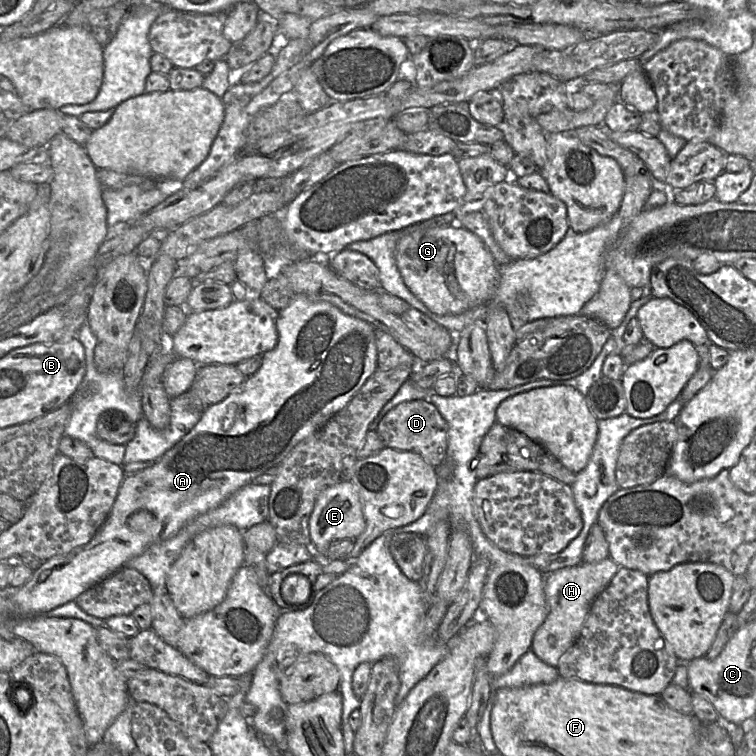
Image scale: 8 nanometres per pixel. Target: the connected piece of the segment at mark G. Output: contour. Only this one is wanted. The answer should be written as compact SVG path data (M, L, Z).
M421 223L406 227L395 249L397 268L409 290L437 315L454 315L474 307L490 304L499 286L499 266L484 242L468 229L455 224L426 228Z

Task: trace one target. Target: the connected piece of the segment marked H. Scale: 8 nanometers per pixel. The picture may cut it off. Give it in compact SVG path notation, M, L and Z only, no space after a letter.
M607 557L598 563L581 562L545 575L544 593L547 616L534 634L531 651L545 663L557 667L561 657L580 635L595 598L608 586L620 567Z

